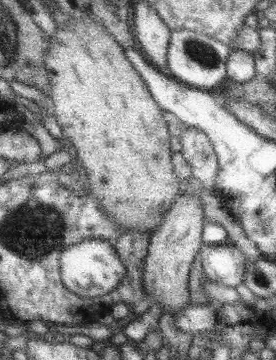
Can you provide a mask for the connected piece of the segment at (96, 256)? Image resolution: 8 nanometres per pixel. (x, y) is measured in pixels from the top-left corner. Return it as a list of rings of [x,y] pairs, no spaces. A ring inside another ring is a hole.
[[[92,239],[84,240],[81,245],[66,247],[60,255],[58,267],[62,285],[82,298],[94,299],[98,296],[108,295],[124,277],[124,266],[118,258],[116,250],[106,241]]]

